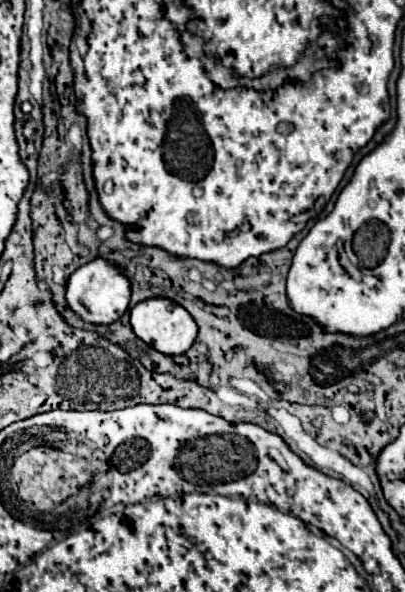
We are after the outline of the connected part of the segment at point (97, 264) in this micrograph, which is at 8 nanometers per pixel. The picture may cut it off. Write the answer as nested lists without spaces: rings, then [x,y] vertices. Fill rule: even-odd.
[[[96,257],[88,261],[86,265],[78,267],[66,285],[66,299],[70,309],[80,315],[88,323],[98,323],[98,325],[110,325],[116,319],[120,319],[130,303],[132,295],[132,285],[128,283],[128,277],[124,275],[124,269],[108,259]]]

